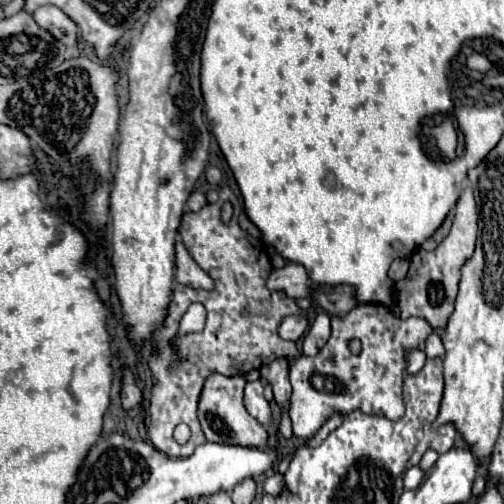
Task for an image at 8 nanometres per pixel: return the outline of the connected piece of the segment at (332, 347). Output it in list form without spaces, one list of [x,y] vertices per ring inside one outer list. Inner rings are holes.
[[[361,303],[353,311],[349,311],[343,317],[333,315],[331,317],[331,337],[327,345],[317,353],[317,357],[299,357],[291,365],[291,385],[293,385],[293,395],[291,395],[291,421],[293,421],[293,433],[301,439],[313,437],[321,425],[335,413],[339,415],[349,415],[355,409],[375,415],[375,417],[387,417],[391,421],[399,421],[405,413],[403,405],[403,373],[407,367],[407,351],[413,349],[425,349],[425,339],[433,333],[431,325],[425,319],[419,317],[409,317],[401,319],[395,317],[387,307],[379,303]],[[353,339],[361,341],[361,351],[353,353],[349,349],[349,343]]]

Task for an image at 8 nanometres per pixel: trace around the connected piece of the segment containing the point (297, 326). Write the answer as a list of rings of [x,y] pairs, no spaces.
[[[289,315],[289,317],[285,317],[285,321],[279,327],[279,335],[281,335],[281,339],[297,341],[297,339],[303,337],[303,333],[307,331],[307,327],[309,327],[309,323],[307,323],[305,317],[301,317],[301,315]]]

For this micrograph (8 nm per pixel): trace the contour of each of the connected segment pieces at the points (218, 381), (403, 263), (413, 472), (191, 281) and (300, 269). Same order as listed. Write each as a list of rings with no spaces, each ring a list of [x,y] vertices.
[[[215,373],[205,381],[205,389],[201,393],[199,401],[199,421],[203,427],[203,433],[207,441],[211,443],[223,443],[223,445],[241,445],[241,447],[253,447],[253,449],[267,449],[269,433],[267,429],[249,415],[249,411],[243,405],[243,393],[245,393],[245,377],[223,377]]]
[[[395,259],[395,261],[391,263],[391,267],[389,267],[389,279],[391,279],[393,283],[401,281],[401,279],[407,275],[407,269],[409,269],[409,261],[407,261],[407,259]]]
[[[411,467],[405,473],[405,489],[417,489],[417,485],[421,485],[425,477],[425,471],[421,467]]]
[[[177,239],[177,261],[175,261],[175,281],[183,283],[187,287],[193,289],[205,289],[211,291],[215,287],[213,279],[193,261],[193,257],[189,255],[189,251],[185,249],[185,245]]]
[[[287,263],[283,269],[273,269],[267,281],[269,289],[281,289],[293,299],[307,298],[311,295],[309,277],[303,265]]]

